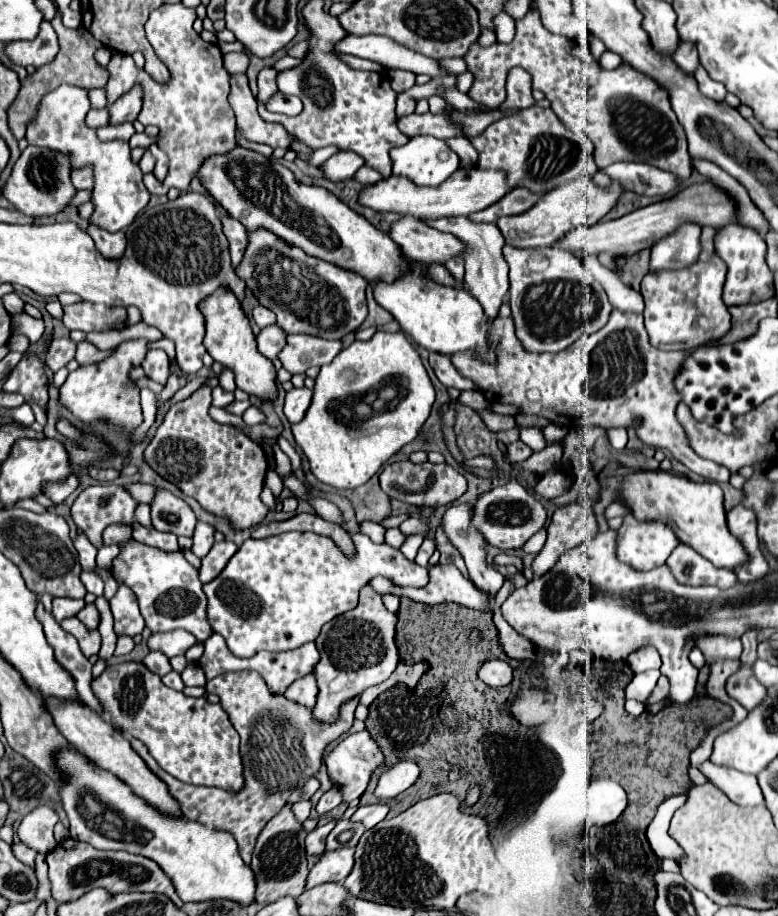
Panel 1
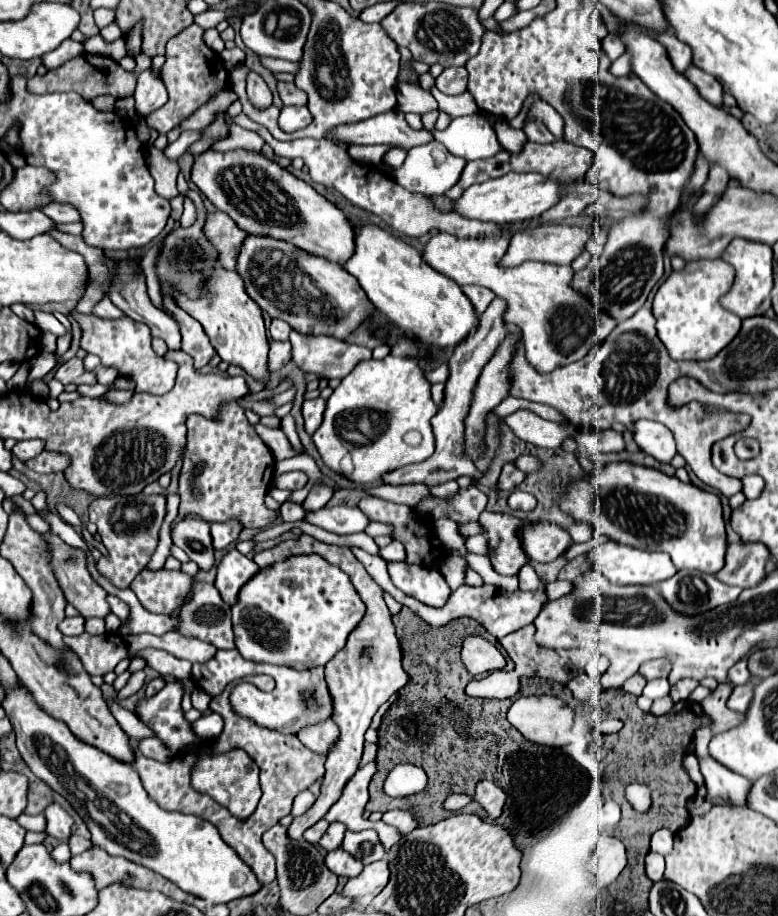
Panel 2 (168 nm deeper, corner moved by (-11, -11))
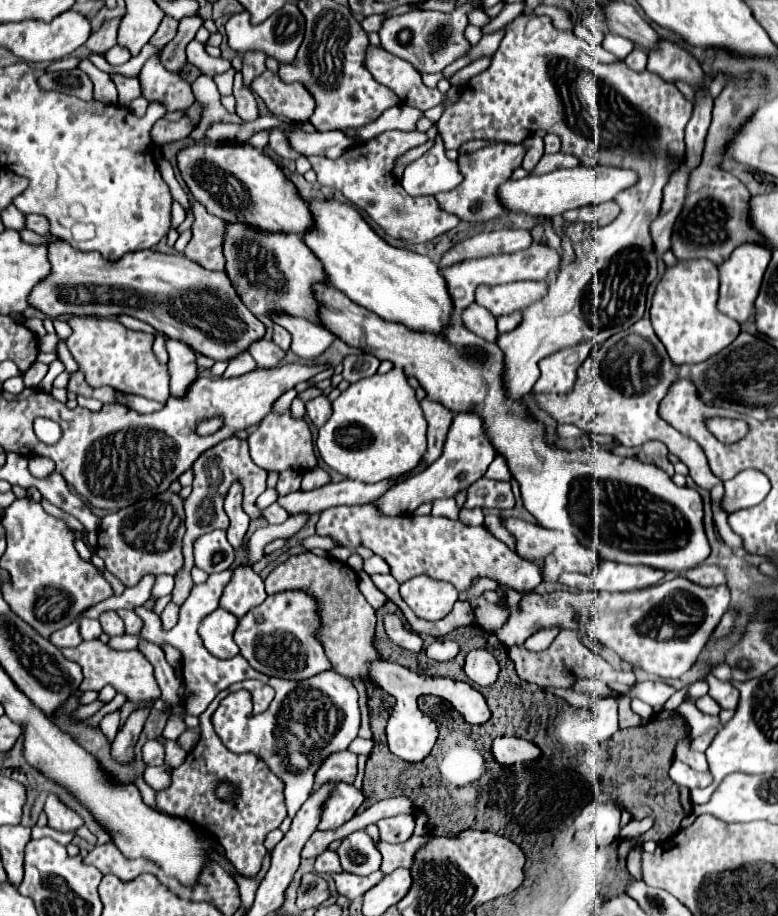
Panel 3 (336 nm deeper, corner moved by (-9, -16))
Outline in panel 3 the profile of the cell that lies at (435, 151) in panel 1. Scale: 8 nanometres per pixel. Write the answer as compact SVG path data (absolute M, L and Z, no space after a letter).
M440 138L432 150L428 150L422 158L410 162L402 176L402 186L412 196L448 192L460 182L462 174L458 172L458 164L446 158Z

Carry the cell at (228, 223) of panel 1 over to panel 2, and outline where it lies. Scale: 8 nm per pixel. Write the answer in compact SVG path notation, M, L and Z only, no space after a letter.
M214 211L206 219L206 235L208 235L208 241L212 241L220 251L222 267L228 271L236 271L238 253L248 233L244 233L226 213Z

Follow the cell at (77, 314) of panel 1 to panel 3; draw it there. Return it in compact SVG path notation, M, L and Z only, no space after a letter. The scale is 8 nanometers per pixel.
M72 316L68 326L72 328L72 334L68 336L66 346L92 388L110 386L122 394L138 394L166 404L170 398L170 376L166 364L160 364L152 352L152 334L134 332L116 320L98 316Z

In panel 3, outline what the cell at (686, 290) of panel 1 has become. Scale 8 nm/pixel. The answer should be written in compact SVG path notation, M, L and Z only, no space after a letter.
M678 260L676 266L666 268L658 282L650 306L650 320L674 364L708 360L740 334L738 322L716 308L718 284L718 266L710 264L710 260Z

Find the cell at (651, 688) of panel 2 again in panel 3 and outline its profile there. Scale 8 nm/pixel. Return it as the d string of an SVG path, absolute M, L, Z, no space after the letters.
M640 682L632 686L632 696L644 700L650 706L664 706L674 692L676 690L664 682Z

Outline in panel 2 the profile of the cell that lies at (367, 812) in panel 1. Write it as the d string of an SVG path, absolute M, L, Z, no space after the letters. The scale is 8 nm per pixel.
M394 809L394 811L388 811L382 815L382 821L396 827L402 835L406 835L408 831L412 831L416 827L416 821L412 817L412 813L408 811L400 811L400 809Z

